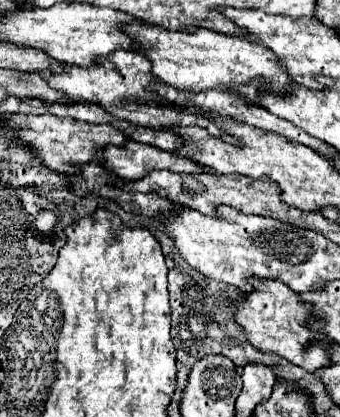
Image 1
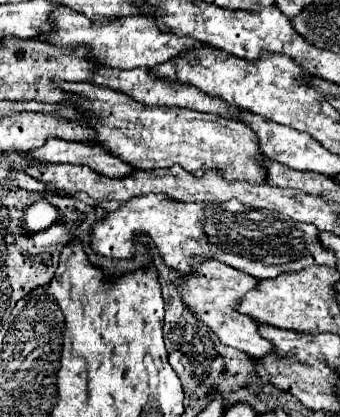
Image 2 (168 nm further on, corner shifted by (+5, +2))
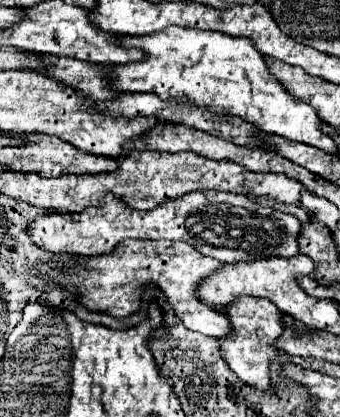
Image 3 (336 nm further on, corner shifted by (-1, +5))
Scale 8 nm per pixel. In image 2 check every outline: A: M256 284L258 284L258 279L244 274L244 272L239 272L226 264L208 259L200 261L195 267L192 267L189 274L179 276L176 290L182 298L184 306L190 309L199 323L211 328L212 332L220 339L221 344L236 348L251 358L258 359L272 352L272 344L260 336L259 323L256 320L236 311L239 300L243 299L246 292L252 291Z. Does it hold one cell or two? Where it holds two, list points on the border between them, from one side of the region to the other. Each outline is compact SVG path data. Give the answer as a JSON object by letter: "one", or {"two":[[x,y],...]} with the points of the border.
{"A":"one"}

